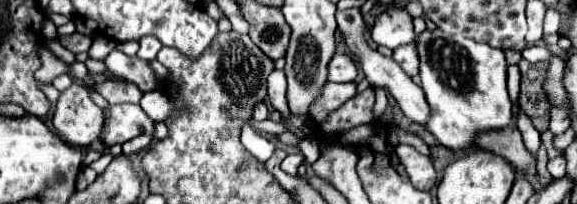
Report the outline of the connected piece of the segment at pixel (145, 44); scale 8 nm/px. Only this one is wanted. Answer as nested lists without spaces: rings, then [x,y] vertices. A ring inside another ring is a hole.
[[[145,36],[143,40],[139,40],[139,45],[137,56],[143,60],[153,60],[157,56],[157,52],[161,50],[161,46],[163,46],[159,42],[159,38],[155,38],[155,36]]]

